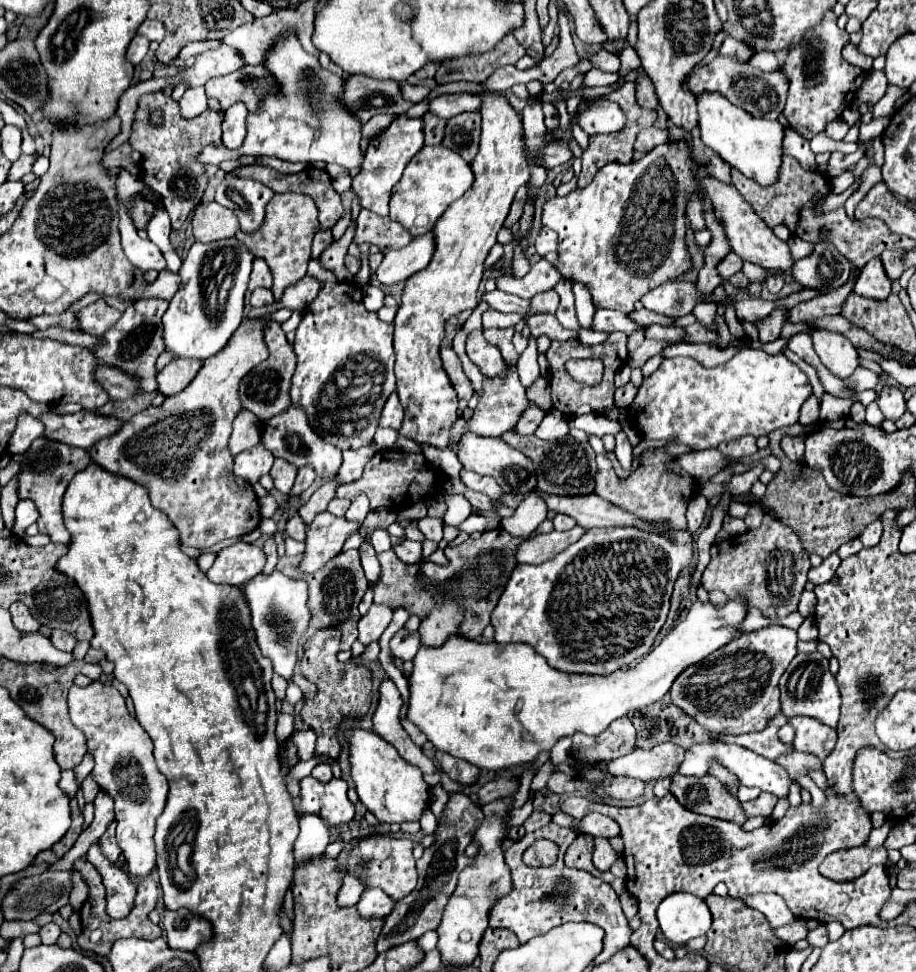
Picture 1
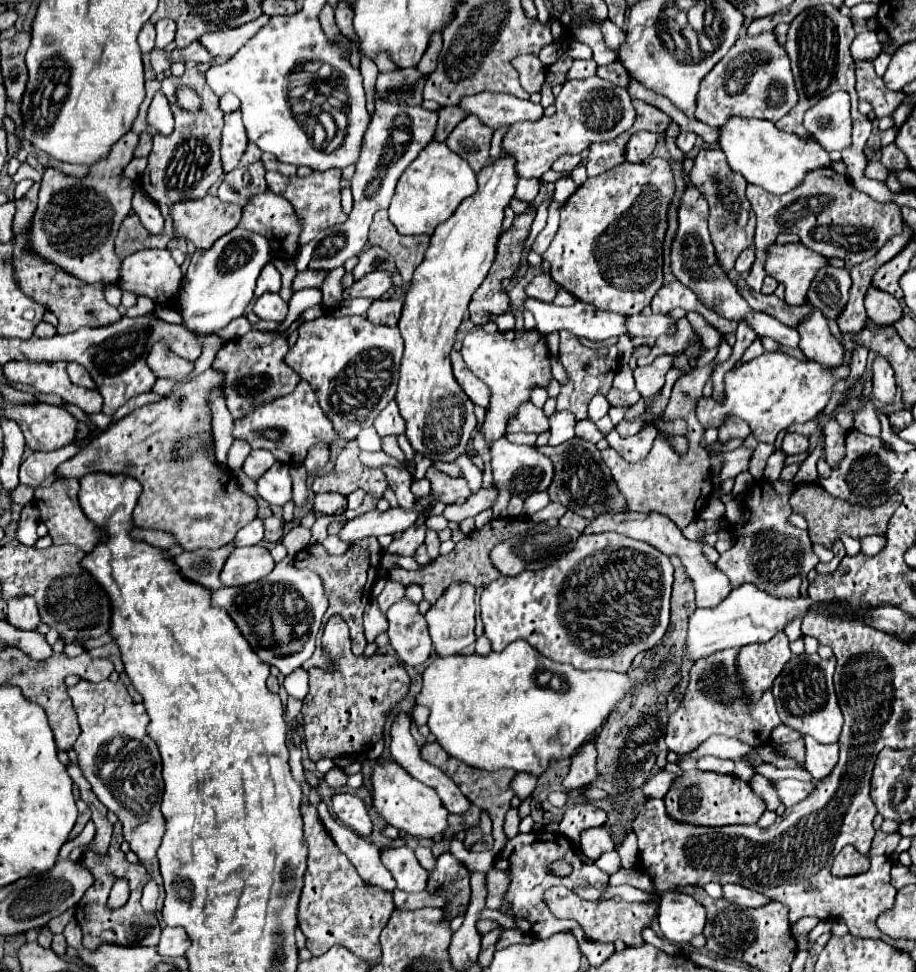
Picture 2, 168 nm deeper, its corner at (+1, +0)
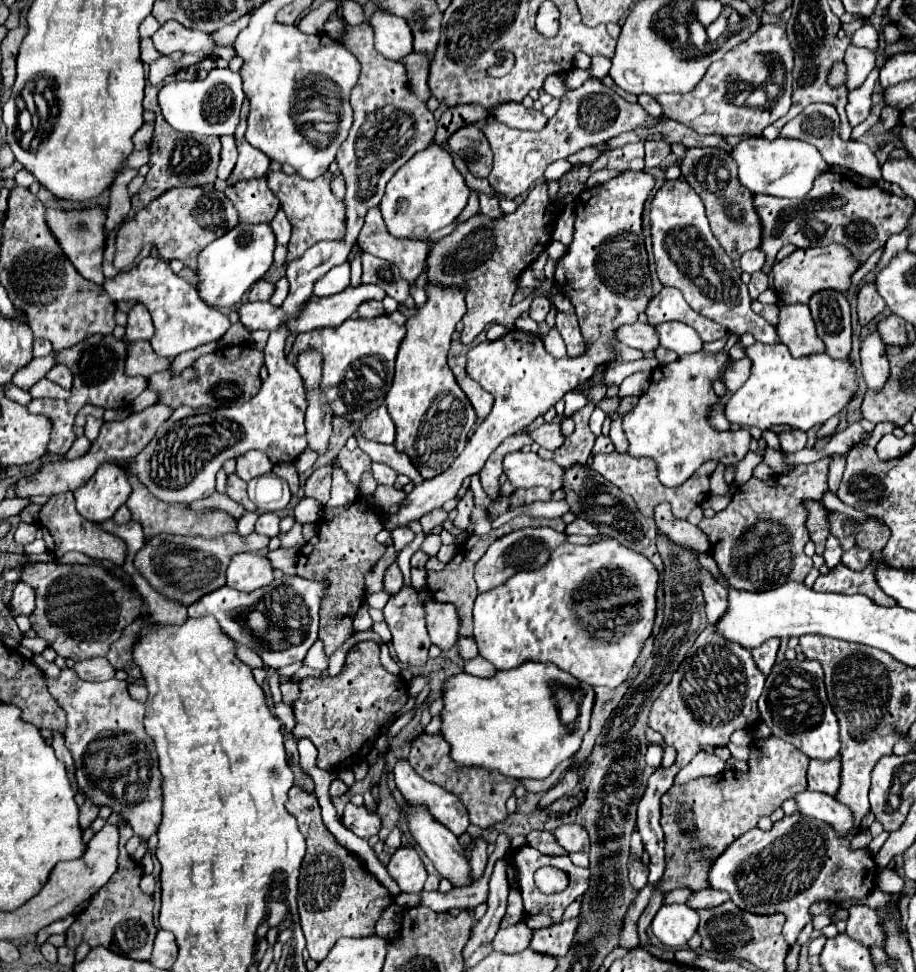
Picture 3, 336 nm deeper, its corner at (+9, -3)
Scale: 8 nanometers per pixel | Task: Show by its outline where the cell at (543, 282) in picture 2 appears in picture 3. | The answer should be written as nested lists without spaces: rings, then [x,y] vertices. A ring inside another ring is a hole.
[[[540,294],[540,296],[536,296],[536,298],[532,300],[532,304],[530,304],[530,318],[536,320],[536,322],[540,322],[540,320],[546,318],[548,310],[550,310],[550,300]]]

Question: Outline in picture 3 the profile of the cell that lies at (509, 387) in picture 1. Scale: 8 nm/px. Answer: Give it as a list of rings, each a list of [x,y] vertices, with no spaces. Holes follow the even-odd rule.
[[[544,422],[540,428],[534,428],[534,430],[528,432],[528,434],[530,434],[530,438],[532,438],[538,446],[548,448],[548,450],[556,450],[556,448],[564,442],[560,424],[556,424],[556,422]]]

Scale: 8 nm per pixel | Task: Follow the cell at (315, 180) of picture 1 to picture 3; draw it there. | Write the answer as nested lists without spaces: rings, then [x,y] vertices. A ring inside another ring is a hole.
[[[268,172],[266,180],[268,180],[268,188],[278,196],[280,206],[292,224],[292,236],[288,242],[290,260],[300,258],[312,244],[320,240],[342,240],[344,238],[346,212],[344,212],[344,204],[336,200],[330,192],[330,180],[332,180],[330,172],[322,174],[316,180],[304,180],[298,174],[288,176],[284,172]]]

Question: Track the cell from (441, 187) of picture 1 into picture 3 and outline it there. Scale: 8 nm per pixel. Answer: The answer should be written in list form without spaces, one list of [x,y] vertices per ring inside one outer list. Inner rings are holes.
[[[430,144],[412,160],[408,160],[388,182],[386,194],[380,202],[382,218],[388,232],[396,238],[428,240],[436,230],[454,222],[454,218],[468,204],[470,188],[456,170],[450,152],[438,144]]]

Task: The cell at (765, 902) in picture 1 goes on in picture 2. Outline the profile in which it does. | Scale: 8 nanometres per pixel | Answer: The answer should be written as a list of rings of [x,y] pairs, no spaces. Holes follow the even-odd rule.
[[[722,885],[722,899],[732,901],[740,907],[760,907],[760,905],[768,903],[766,897],[762,897],[760,893],[756,893],[752,889],[746,889],[742,885]]]

